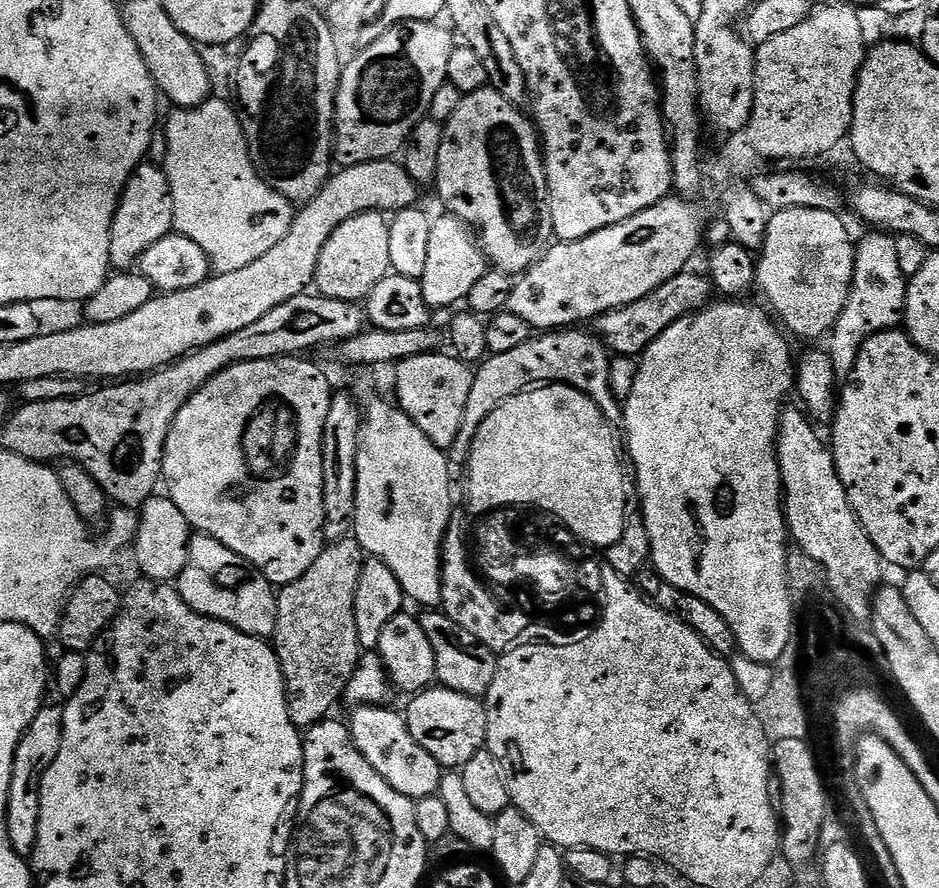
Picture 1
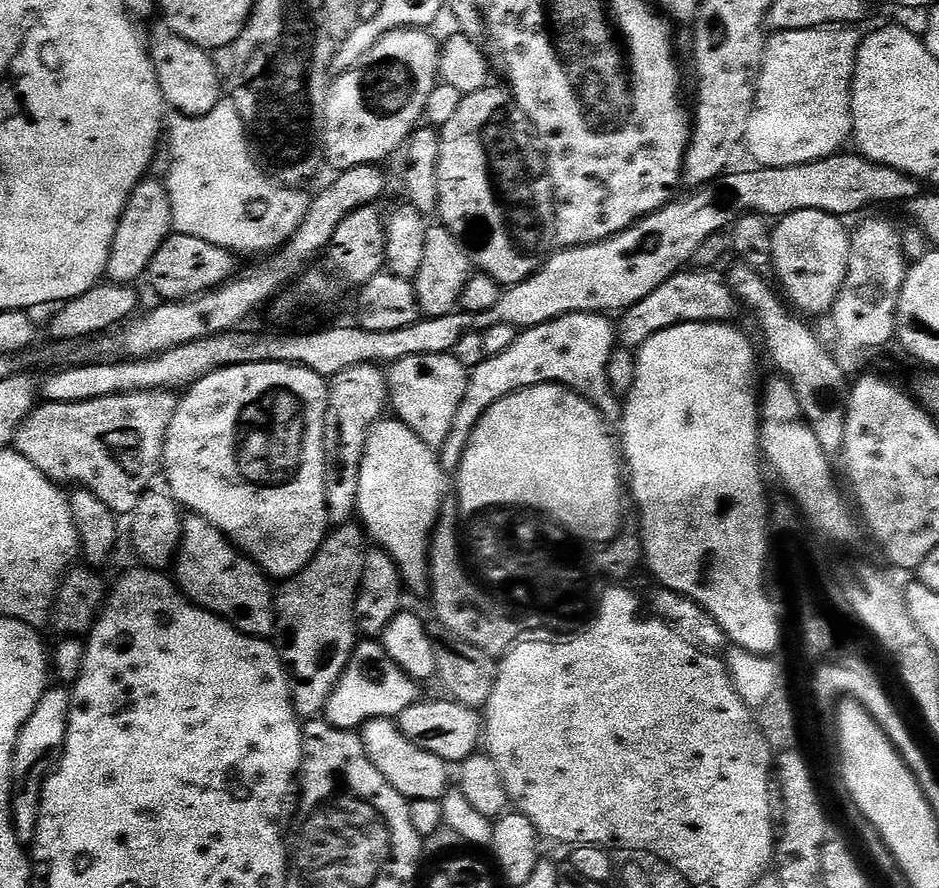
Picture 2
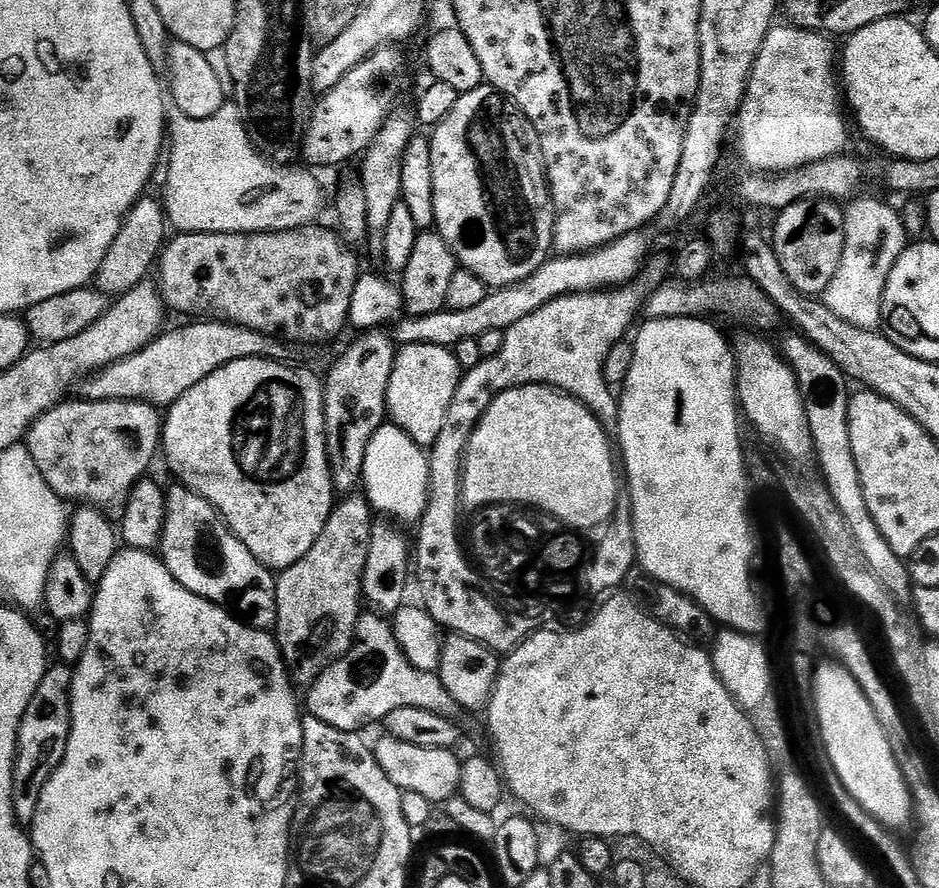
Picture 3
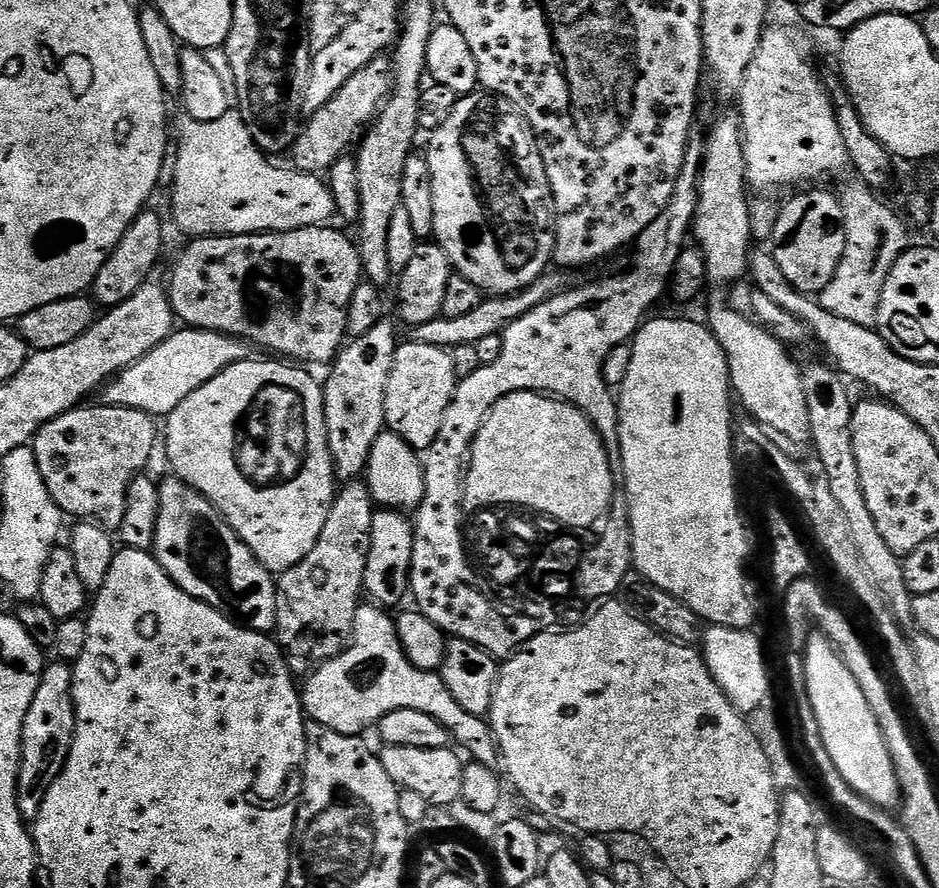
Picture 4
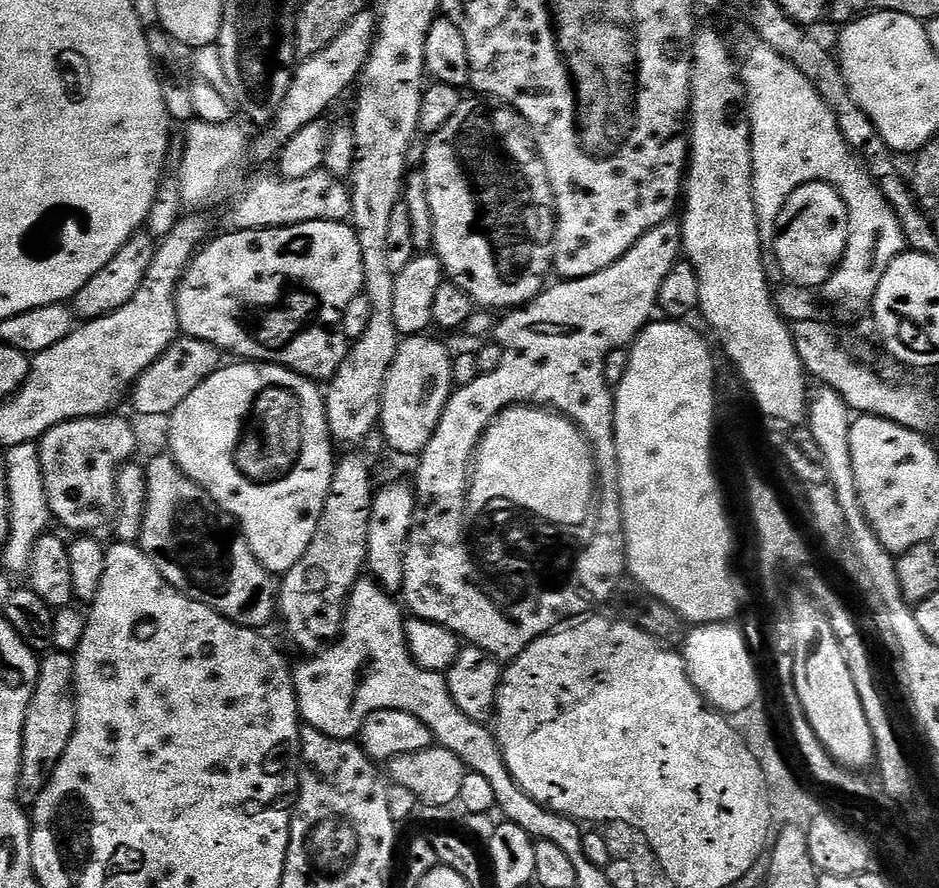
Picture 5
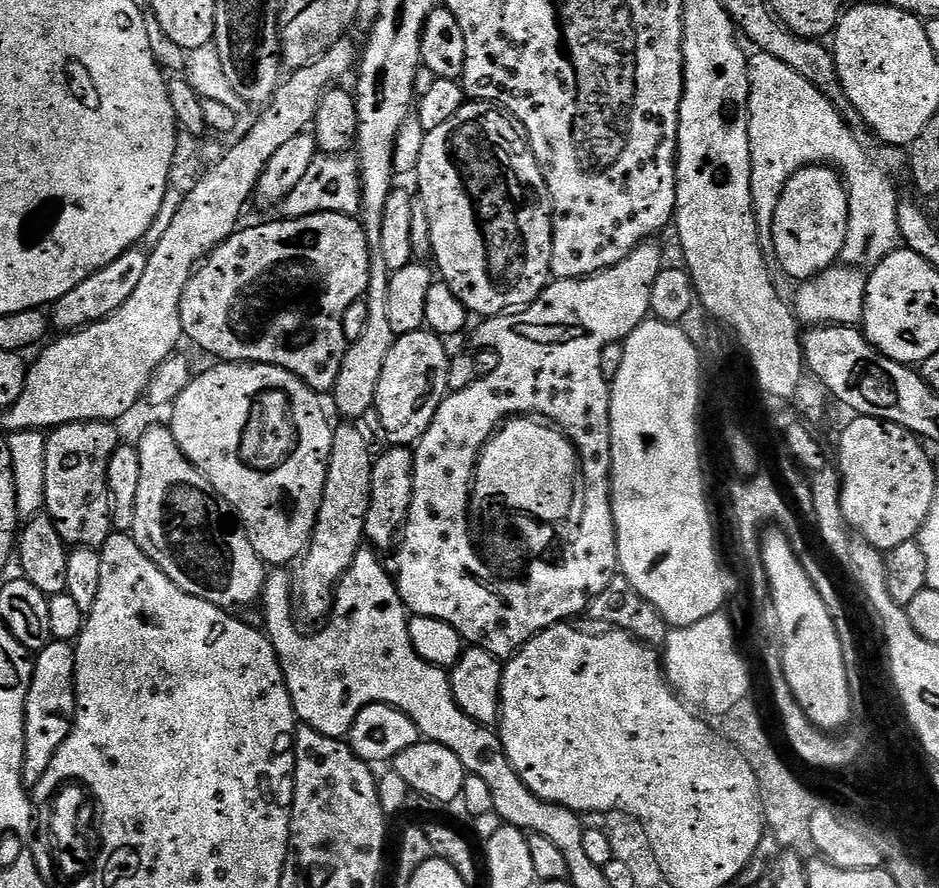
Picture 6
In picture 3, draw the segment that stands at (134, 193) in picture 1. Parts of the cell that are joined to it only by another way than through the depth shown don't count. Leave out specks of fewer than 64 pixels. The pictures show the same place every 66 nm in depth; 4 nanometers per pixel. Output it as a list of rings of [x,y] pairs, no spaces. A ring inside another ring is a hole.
[[[148,199],[137,200],[136,205],[125,216],[122,230],[118,230],[118,238],[114,238],[106,258],[102,258],[102,266],[96,271],[95,287],[109,298],[124,296],[145,283],[149,279],[148,271],[151,268],[153,271],[164,250],[166,237],[170,232],[168,217],[159,199]]]

